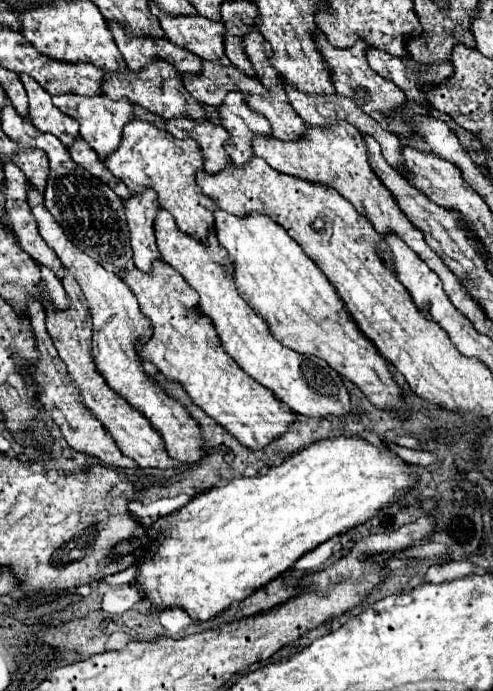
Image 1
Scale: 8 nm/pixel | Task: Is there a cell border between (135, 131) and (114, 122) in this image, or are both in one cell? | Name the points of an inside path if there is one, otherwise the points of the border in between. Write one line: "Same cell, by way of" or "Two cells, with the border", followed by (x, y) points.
Two cells, with the border (104, 162), (108, 160), (109, 155), (112, 155), (121, 146), (124, 128), (127, 126), (127, 123), (133, 121), (133, 119), (136, 117)

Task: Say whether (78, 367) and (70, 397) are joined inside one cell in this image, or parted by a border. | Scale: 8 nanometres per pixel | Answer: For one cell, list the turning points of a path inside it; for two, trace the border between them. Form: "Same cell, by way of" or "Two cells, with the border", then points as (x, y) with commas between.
Two cells, with the border (51, 339), (57, 348), (59, 357), (65, 362), (70, 378), (75, 382), (75, 387), (81, 392), (87, 409), (101, 423)

